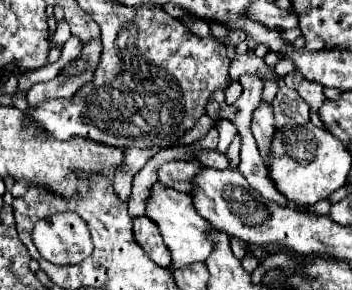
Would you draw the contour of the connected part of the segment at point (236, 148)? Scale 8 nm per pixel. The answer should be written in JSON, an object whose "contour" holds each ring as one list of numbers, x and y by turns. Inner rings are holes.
{"contour":[[237,134,225,153,230,161,229,165,230,169,236,169,240,163,239,157,240,147,241,147,241,138,240,135]]}

